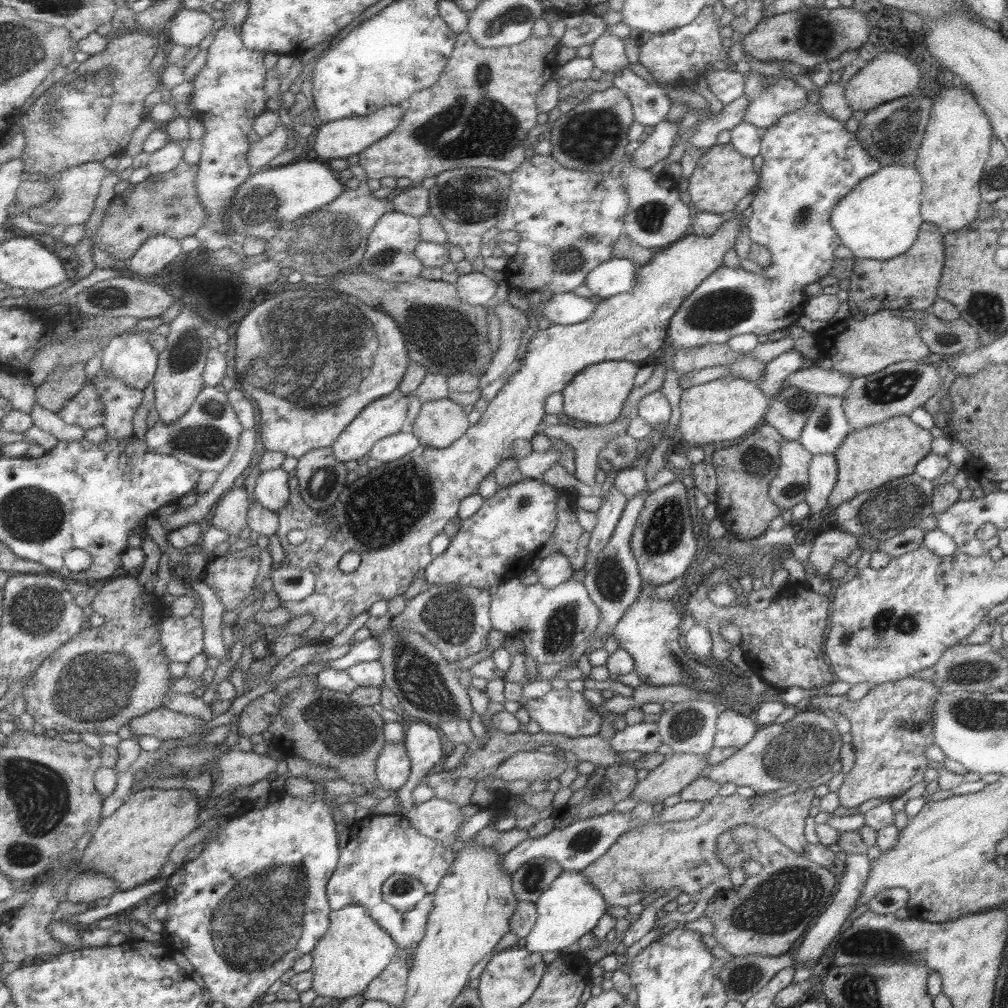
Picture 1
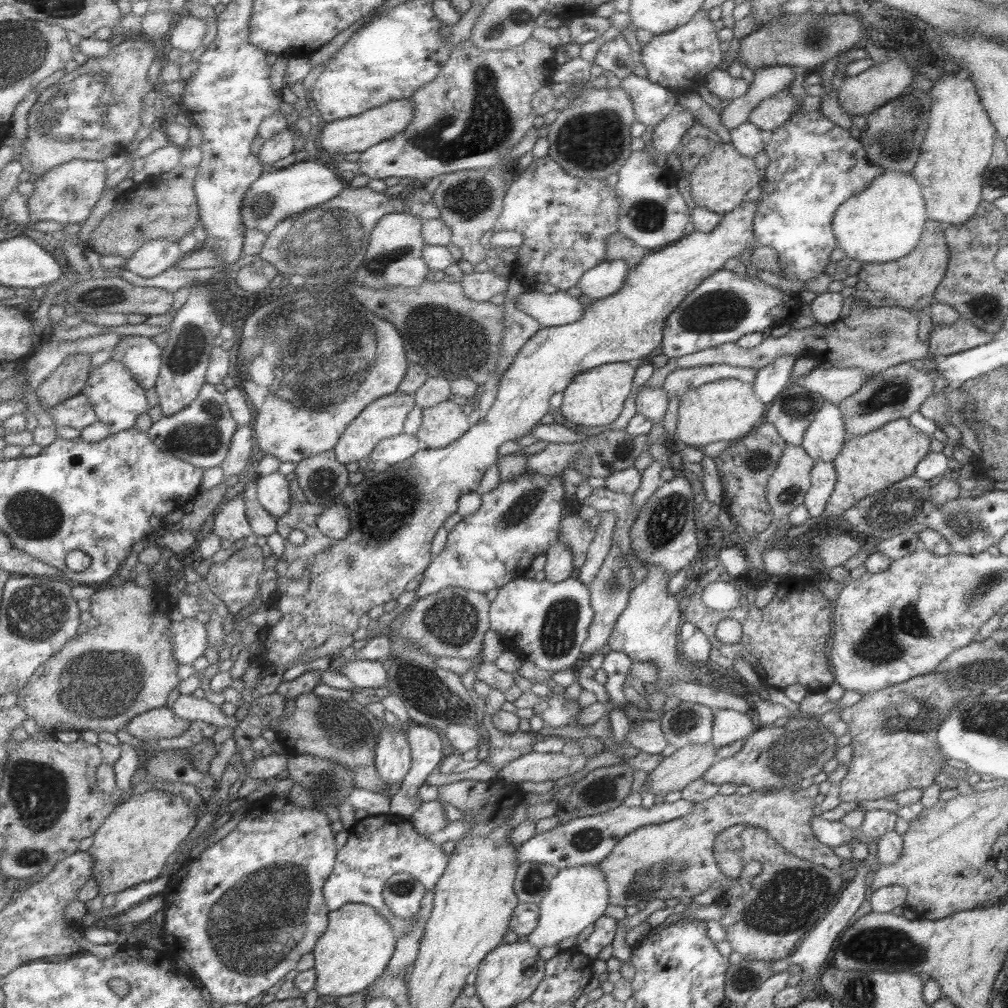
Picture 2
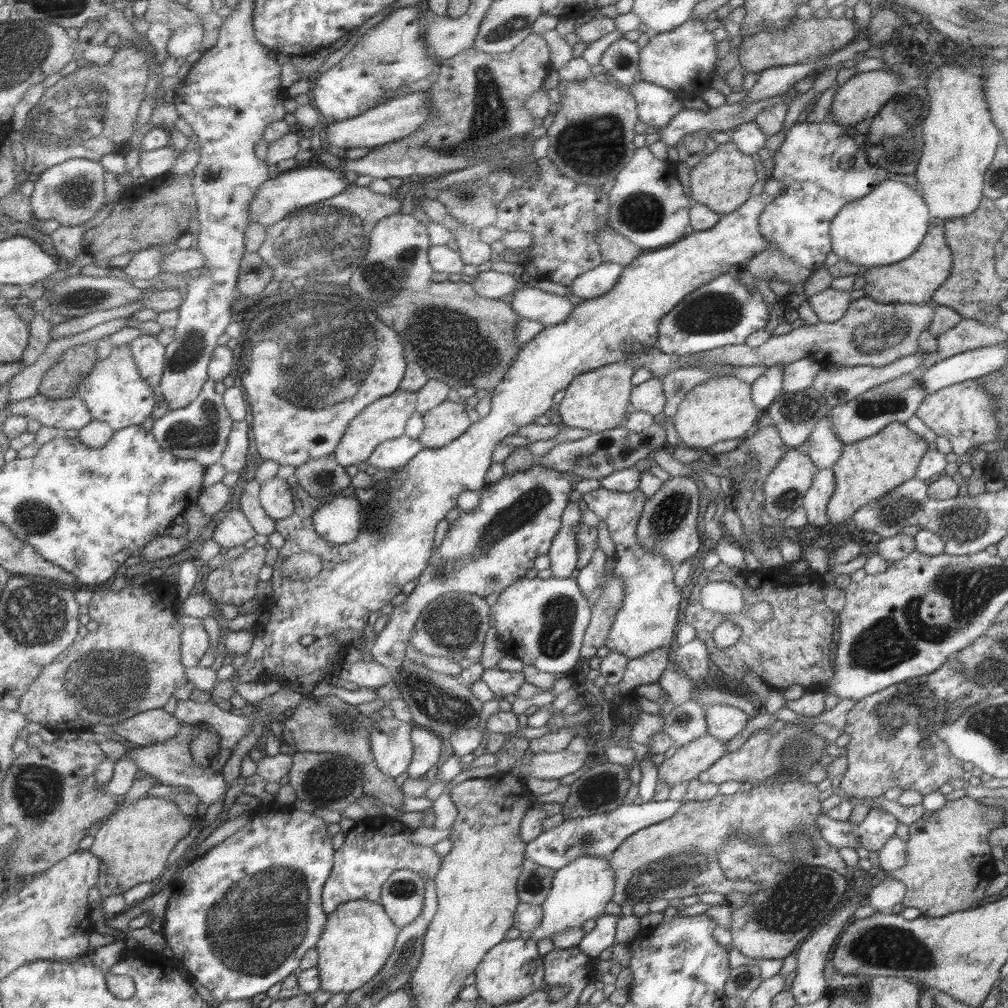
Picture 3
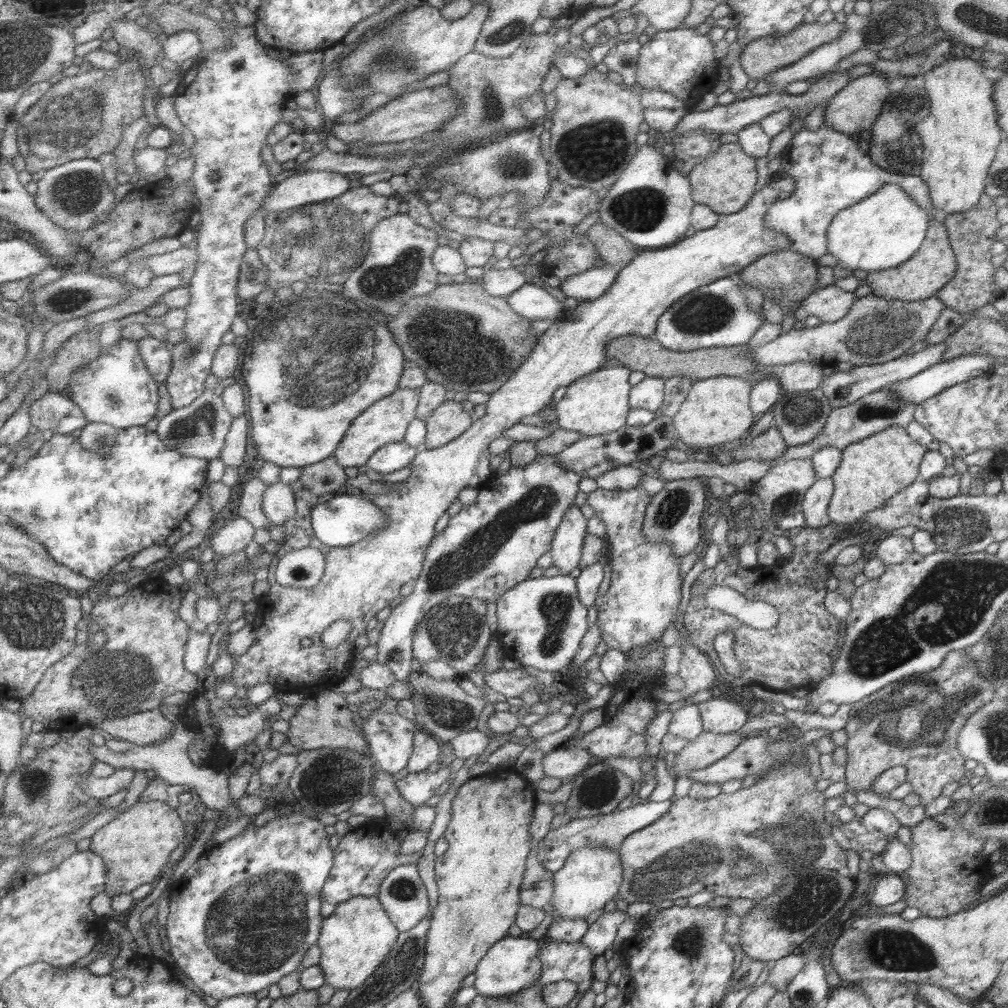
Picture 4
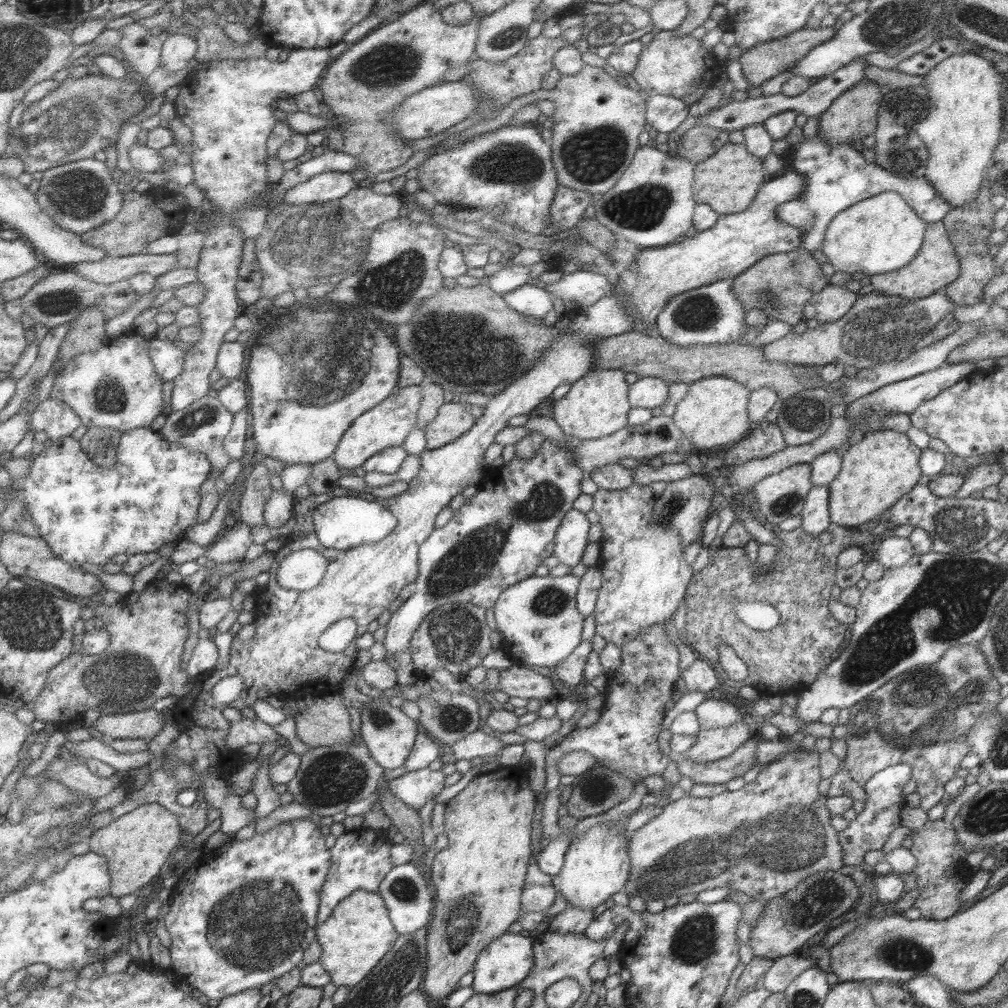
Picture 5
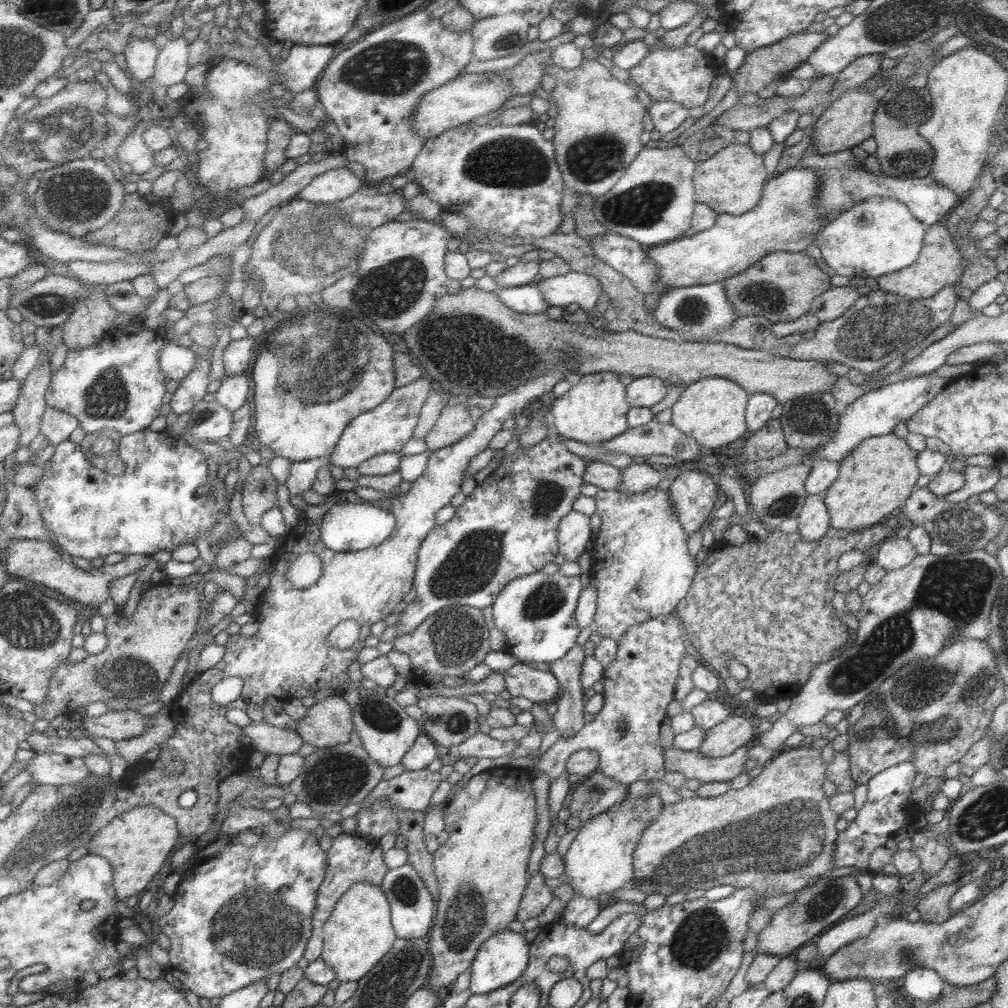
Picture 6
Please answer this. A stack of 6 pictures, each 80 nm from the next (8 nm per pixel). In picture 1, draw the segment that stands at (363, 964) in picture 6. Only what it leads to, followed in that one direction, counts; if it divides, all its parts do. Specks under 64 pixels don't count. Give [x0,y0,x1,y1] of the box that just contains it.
[311,905,398,998]

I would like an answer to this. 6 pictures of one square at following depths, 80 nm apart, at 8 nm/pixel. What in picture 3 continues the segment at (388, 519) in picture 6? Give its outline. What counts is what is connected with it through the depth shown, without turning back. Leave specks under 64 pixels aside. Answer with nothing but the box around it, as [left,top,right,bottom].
[311,497,362,544]

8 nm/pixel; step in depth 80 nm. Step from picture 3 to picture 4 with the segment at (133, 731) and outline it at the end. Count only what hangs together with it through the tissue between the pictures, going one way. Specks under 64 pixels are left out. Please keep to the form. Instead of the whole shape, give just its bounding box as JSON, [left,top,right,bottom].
[100,707,173,746]

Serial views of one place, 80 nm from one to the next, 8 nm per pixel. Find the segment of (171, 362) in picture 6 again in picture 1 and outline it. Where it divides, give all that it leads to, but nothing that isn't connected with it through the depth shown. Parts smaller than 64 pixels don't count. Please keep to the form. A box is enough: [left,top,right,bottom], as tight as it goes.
[101,333,160,391]

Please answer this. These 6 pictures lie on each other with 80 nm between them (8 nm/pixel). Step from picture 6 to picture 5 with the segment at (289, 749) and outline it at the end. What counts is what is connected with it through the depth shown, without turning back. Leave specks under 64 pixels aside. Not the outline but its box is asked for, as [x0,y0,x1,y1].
[227,718,285,749]

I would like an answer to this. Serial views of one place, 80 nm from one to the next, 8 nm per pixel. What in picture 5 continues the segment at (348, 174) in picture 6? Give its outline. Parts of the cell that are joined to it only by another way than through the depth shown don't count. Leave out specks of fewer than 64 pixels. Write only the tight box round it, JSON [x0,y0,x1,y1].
[279,172,355,205]

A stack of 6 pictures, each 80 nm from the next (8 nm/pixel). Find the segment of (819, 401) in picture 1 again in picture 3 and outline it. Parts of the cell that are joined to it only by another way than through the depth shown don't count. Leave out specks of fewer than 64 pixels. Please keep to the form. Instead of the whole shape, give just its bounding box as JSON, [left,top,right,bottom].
[802,414,843,470]

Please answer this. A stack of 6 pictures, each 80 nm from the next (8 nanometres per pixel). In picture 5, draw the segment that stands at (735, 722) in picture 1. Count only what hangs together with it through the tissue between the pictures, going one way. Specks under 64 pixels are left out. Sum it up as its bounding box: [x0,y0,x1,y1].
[694,699,741,731]

